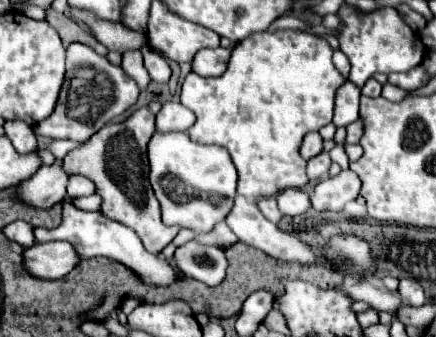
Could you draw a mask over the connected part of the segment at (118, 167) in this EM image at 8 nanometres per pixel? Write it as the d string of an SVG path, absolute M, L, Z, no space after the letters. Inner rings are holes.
M140 108L126 122L106 124L82 146L70 150L62 160L62 168L66 174L80 174L92 180L96 194L102 198L98 212L132 228L148 252L160 254L162 248L168 246L178 234L178 228L162 224L160 206L148 182L146 144L154 132L154 116L148 112L148 108Z

